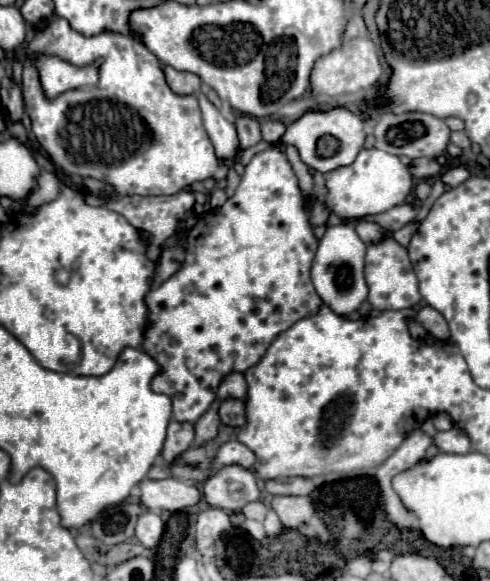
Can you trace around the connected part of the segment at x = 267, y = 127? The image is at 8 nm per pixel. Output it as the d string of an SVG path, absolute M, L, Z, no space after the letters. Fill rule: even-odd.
M268 120L268 122L262 124L262 138L268 140L268 142L280 140L284 136L284 132L286 132L286 126L278 120Z

